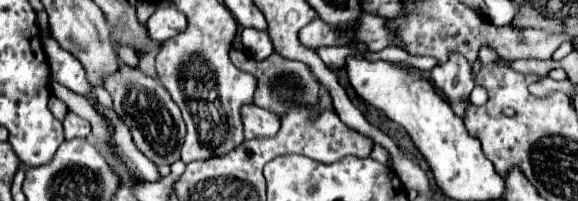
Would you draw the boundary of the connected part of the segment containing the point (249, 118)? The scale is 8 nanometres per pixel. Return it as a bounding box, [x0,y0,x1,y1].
[241,104,279,140]

